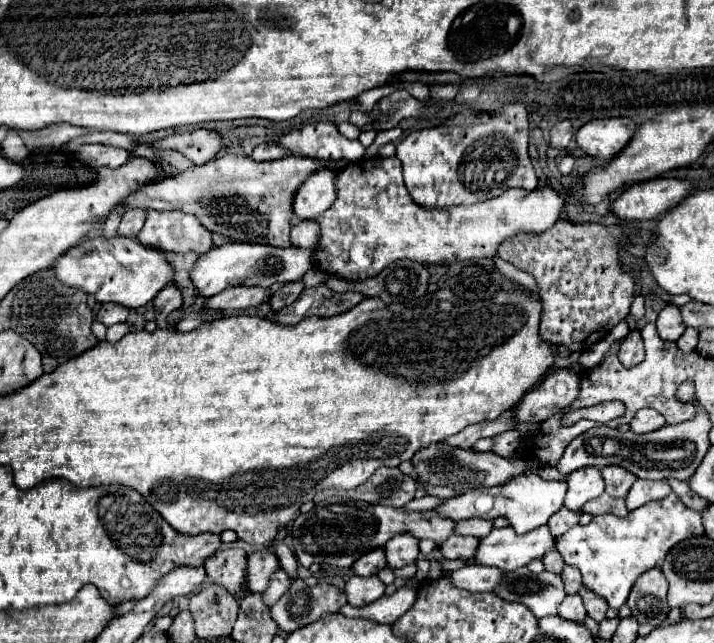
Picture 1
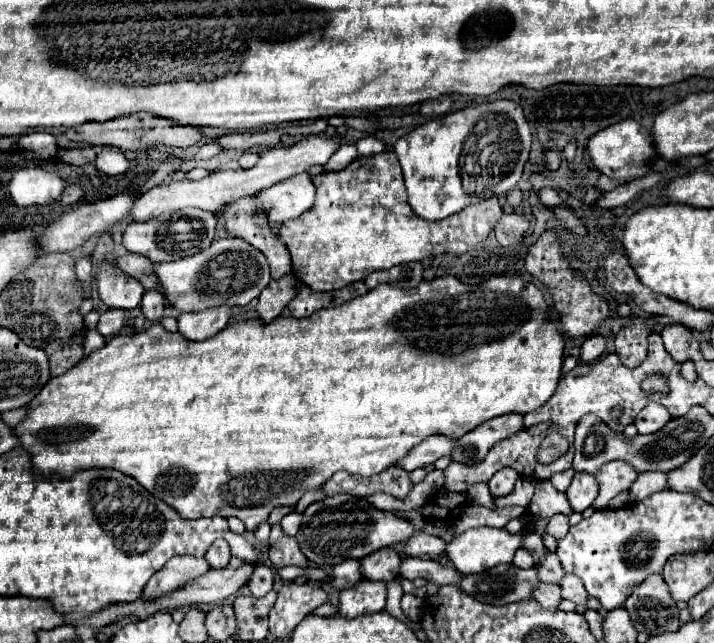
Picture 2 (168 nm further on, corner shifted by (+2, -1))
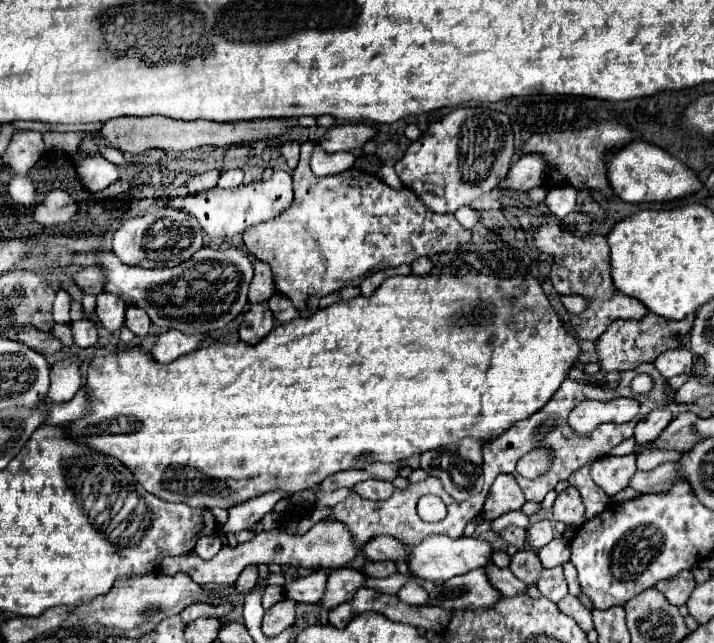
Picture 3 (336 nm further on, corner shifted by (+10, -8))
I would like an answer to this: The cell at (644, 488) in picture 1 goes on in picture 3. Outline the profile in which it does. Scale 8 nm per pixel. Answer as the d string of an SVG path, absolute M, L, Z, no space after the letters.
M640 451L636 453L636 467L640 471L650 471L654 467L658 467L660 463L666 463L666 461L676 461L680 459L682 455L686 455L684 451Z

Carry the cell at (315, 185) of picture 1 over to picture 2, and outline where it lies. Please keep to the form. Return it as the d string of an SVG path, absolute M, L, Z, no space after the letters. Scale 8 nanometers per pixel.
M308 172L290 176L258 194L258 210L266 210L270 222L284 222L304 214L316 200L316 186Z

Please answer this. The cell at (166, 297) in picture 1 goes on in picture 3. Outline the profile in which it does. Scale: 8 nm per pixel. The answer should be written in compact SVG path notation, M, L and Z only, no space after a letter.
M128 307L126 309L126 327L138 335L138 337L146 337L150 333L150 325L152 321L148 319L146 311L140 307Z

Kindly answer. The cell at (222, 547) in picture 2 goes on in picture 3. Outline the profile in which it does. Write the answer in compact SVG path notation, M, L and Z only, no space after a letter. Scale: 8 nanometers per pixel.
M210 535L210 537L200 537L200 539L196 541L194 553L200 555L202 559L212 559L220 549L222 549L220 537L218 537L218 535Z

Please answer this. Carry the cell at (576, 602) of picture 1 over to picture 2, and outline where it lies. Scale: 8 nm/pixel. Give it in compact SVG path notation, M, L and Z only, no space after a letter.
M538 584L534 590L534 596L548 610L556 610L562 602L562 592L560 588L556 588L556 584Z

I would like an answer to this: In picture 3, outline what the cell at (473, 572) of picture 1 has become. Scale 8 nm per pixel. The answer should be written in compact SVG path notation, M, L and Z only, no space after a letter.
M368 561L362 567L362 573L366 577L390 577L396 573L396 565L392 561Z

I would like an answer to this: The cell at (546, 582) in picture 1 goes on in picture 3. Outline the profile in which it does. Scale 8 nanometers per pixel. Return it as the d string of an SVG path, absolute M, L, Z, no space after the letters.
M482 569L468 571L468 575L456 575L440 583L428 597L428 607L444 609L478 609L494 605L500 599L500 593L488 583L488 577Z

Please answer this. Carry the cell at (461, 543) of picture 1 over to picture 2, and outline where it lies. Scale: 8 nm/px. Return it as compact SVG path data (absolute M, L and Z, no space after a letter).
M420 530L406 542L404 552L408 556L416 556L416 558L424 558L424 560L438 560L444 554L444 548L446 548L446 542L442 538L428 536Z

